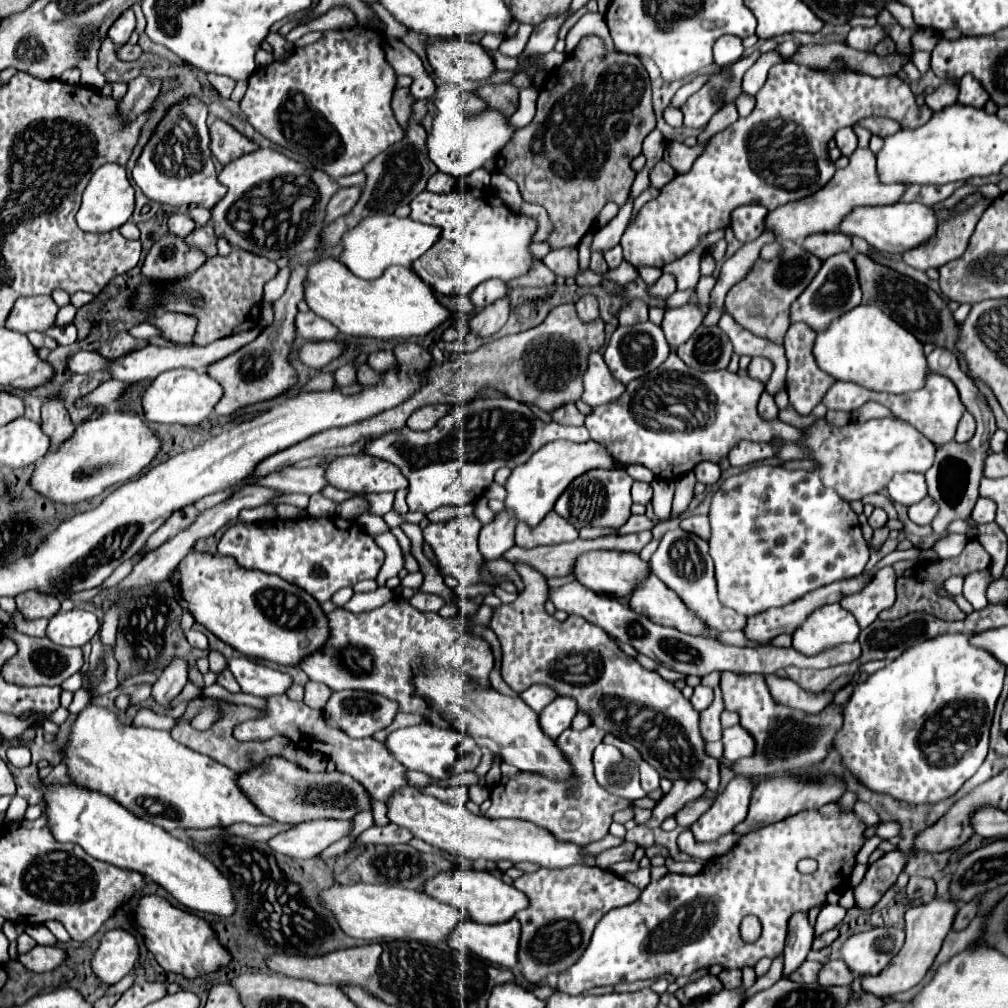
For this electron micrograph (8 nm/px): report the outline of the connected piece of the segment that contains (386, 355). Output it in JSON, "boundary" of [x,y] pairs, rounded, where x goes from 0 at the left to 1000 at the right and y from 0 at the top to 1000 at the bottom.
{"boundary":[[[372,349],[372,351],[368,351],[366,355],[364,355],[364,361],[370,365],[370,367],[374,367],[374,369],[378,369],[378,367],[382,367],[382,365],[388,365],[390,361],[392,361],[392,353],[390,353],[390,349]]]}

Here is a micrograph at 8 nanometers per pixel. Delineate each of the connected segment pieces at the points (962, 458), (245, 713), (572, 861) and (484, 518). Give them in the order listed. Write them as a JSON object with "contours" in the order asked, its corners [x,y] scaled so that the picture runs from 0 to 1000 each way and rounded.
{"contours":[[[[928,345],[922,353],[920,353],[920,361],[922,361],[922,367],[930,369],[930,371],[936,371],[939,373],[941,377],[945,377],[945,381],[949,383],[951,387],[951,393],[953,393],[953,399],[957,401],[957,405],[967,413],[969,417],[969,427],[967,427],[967,433],[957,438],[957,440],[951,440],[951,438],[941,438],[941,440],[936,440],[930,444],[930,450],[928,450],[928,460],[918,468],[918,474],[920,474],[920,484],[922,484],[922,492],[926,492],[926,496],[930,496],[932,500],[932,510],[928,512],[924,524],[926,528],[930,530],[938,530],[938,524],[941,518],[949,516],[949,514],[959,514],[971,494],[971,478],[975,474],[975,468],[973,468],[973,462],[975,462],[975,456],[979,452],[979,446],[981,446],[981,435],[983,431],[989,427],[987,423],[987,415],[985,415],[985,409],[983,405],[979,403],[979,397],[977,393],[969,387],[969,383],[965,381],[965,377],[953,369],[951,365],[951,359],[949,355],[945,353],[945,349],[938,347],[938,345]]],[[[193,692],[186,698],[182,710],[176,714],[176,718],[170,722],[170,730],[174,734],[178,734],[180,738],[199,746],[199,748],[205,748],[205,750],[211,750],[215,756],[227,760],[229,764],[233,764],[235,768],[241,768],[241,766],[247,766],[255,760],[261,758],[263,752],[267,750],[281,750],[283,754],[291,756],[293,760],[297,762],[303,762],[307,766],[320,766],[322,764],[322,752],[320,750],[314,750],[311,746],[299,746],[299,742],[291,742],[291,738],[287,738],[287,734],[279,734],[277,730],[267,734],[267,736],[237,736],[231,732],[231,722],[237,718],[237,716],[243,716],[243,714],[249,714],[253,712],[257,706],[255,702],[249,702],[249,700],[235,700],[235,698],[225,698],[225,696],[219,696],[217,698],[217,712],[213,714],[211,722],[205,722],[205,724],[195,724],[189,720],[189,714],[205,700],[211,700],[211,692]]],[[[400,782],[394,786],[386,796],[384,796],[384,810],[390,817],[406,821],[412,831],[422,833],[424,837],[449,847],[457,849],[469,855],[495,855],[495,853],[505,853],[509,857],[513,855],[529,855],[535,857],[537,861],[545,863],[559,863],[564,859],[582,859],[588,861],[592,859],[592,849],[582,847],[578,839],[568,837],[568,835],[559,835],[553,833],[547,825],[541,821],[535,821],[529,815],[521,813],[487,813],[483,810],[471,810],[467,808],[461,800],[445,800],[430,790],[422,790],[414,786],[412,782]]],[[[477,494],[475,498],[473,498],[473,506],[471,506],[471,512],[479,518],[479,520],[485,520],[487,516],[491,516],[491,512],[489,512],[489,508],[483,504],[483,494]]]]}

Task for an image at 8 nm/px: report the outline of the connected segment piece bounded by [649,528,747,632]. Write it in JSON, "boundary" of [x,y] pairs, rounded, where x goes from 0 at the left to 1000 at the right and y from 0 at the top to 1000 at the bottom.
{"boundary":[[[676,524],[664,526],[648,554],[644,556],[646,567],[656,573],[686,605],[689,605],[695,615],[699,615],[703,621],[711,623],[713,627],[719,625],[737,625],[741,619],[739,611],[733,611],[725,603],[719,603],[715,595],[711,593],[711,583],[709,583],[709,571],[707,571],[707,556],[703,552],[703,540],[701,536],[680,528]]]}

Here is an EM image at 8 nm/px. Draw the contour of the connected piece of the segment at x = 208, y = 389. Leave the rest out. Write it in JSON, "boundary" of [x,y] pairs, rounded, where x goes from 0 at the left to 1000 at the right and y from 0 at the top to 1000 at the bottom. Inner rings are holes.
{"boundary":[[[168,367],[158,371],[142,389],[142,411],[156,421],[199,421],[219,395],[219,383],[197,367]]]}

